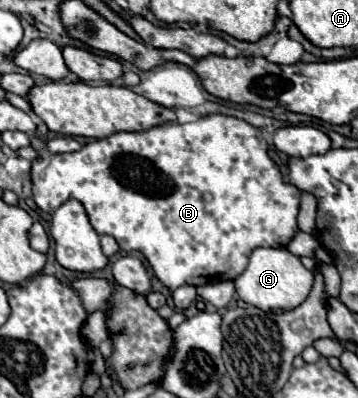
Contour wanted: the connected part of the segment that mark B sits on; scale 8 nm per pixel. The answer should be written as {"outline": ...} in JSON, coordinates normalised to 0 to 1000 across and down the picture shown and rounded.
{"outline":[[[578,289],[545,309],[478,309],[478,314],[444,314],[422,319],[394,334],[316,334],[293,349],[260,349],[243,364],[232,364],[209,384],[170,384],[170,389],[120,389],[109,394],[87,420],[87,450],[92,450],[92,500],[115,530],[154,530],[165,515],[176,515],[193,500],[215,500],[232,510],[232,520],[249,535],[249,555],[265,570],[277,590],[310,590],[332,611],[344,631],[394,631],[427,676],[433,696],[489,731],[506,716],[573,716],[573,711],[606,711],[606,706],[651,706],[662,691],[673,691],[690,671],[690,651],[707,626],[718,621],[802,621],[802,611],[818,601],[818,590],[835,580],[830,570],[830,535],[838,520],[838,480],[813,465],[791,460],[785,430],[774,410],[746,389],[746,354],[735,339],[701,319],[696,309],[628,294],[628,289]]]}

